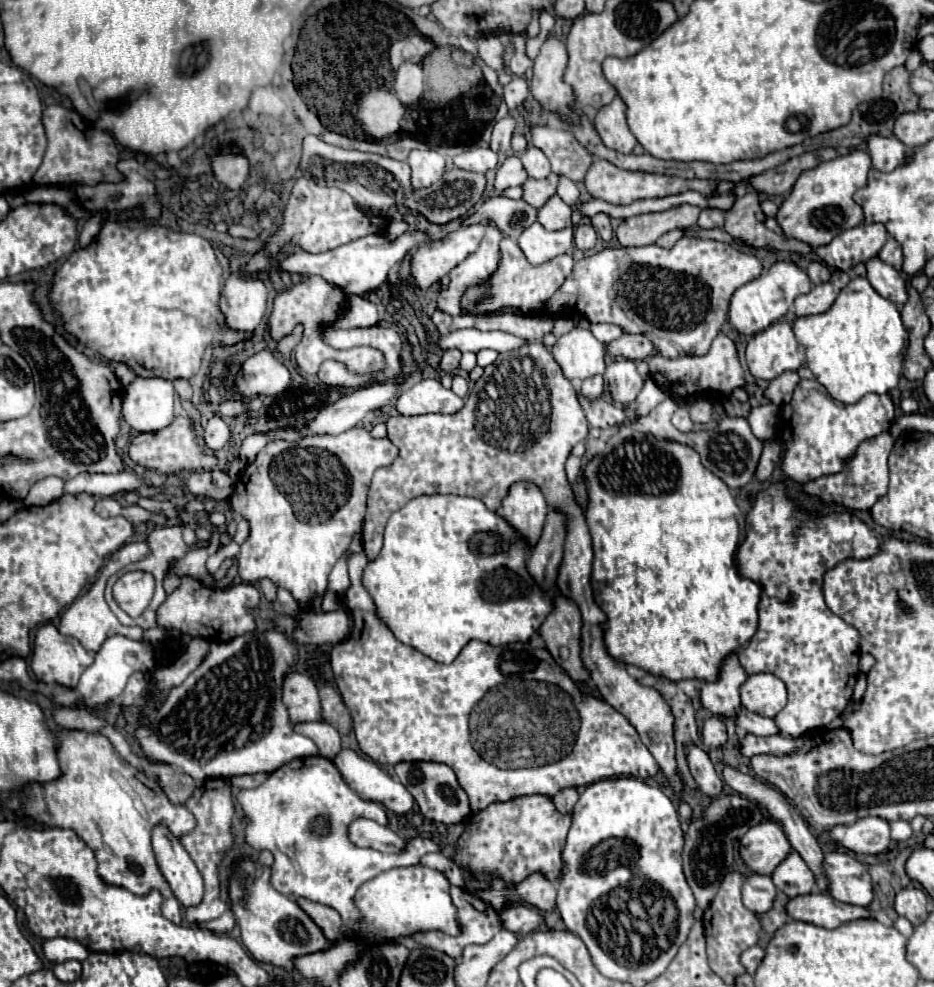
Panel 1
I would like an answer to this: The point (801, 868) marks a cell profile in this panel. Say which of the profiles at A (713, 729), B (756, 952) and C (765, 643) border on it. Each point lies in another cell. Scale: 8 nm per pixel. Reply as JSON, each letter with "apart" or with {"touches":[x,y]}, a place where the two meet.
{"A":"apart","B":"apart","C":"apart"}

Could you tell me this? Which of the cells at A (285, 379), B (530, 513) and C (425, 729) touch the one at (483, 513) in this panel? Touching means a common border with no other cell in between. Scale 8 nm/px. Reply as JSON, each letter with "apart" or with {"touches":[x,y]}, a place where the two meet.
{"A":"apart","B":{"touches":[514,527]},"C":{"touches":[417,648]}}

